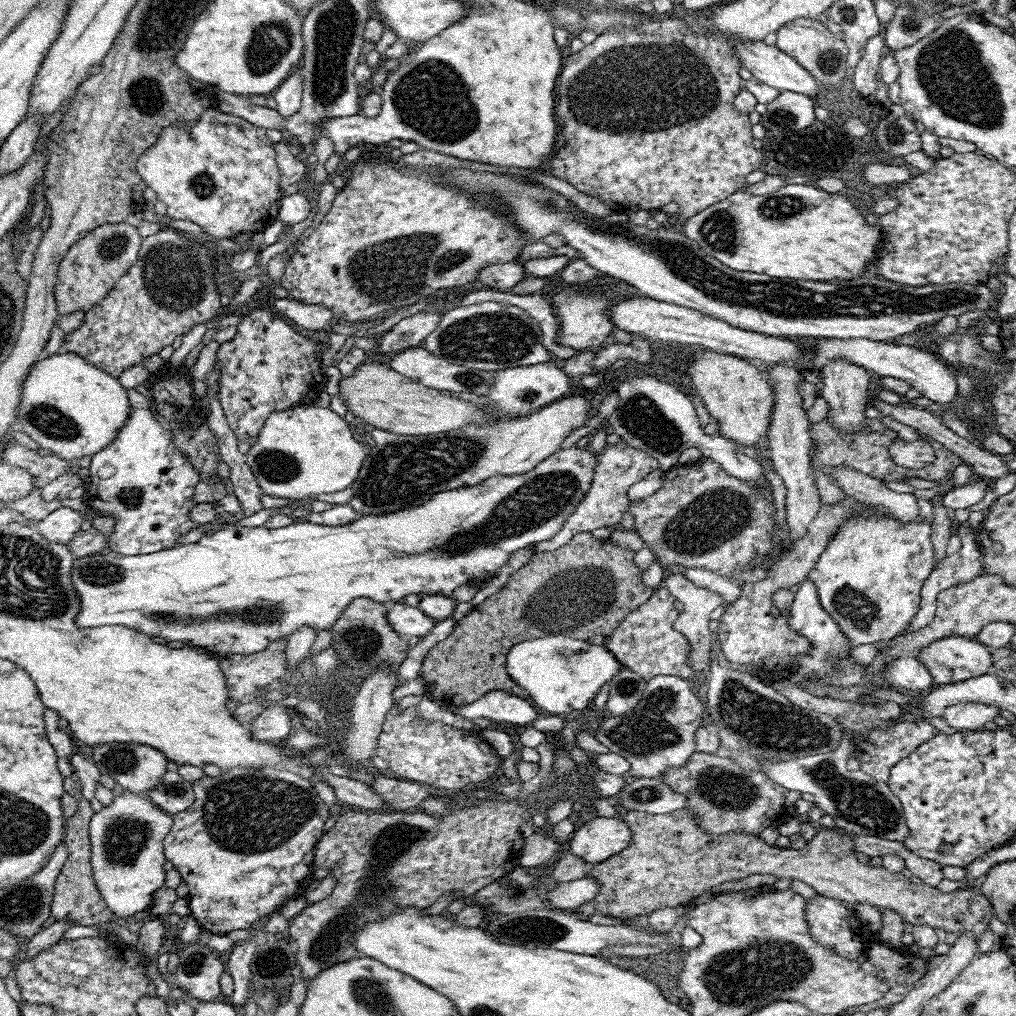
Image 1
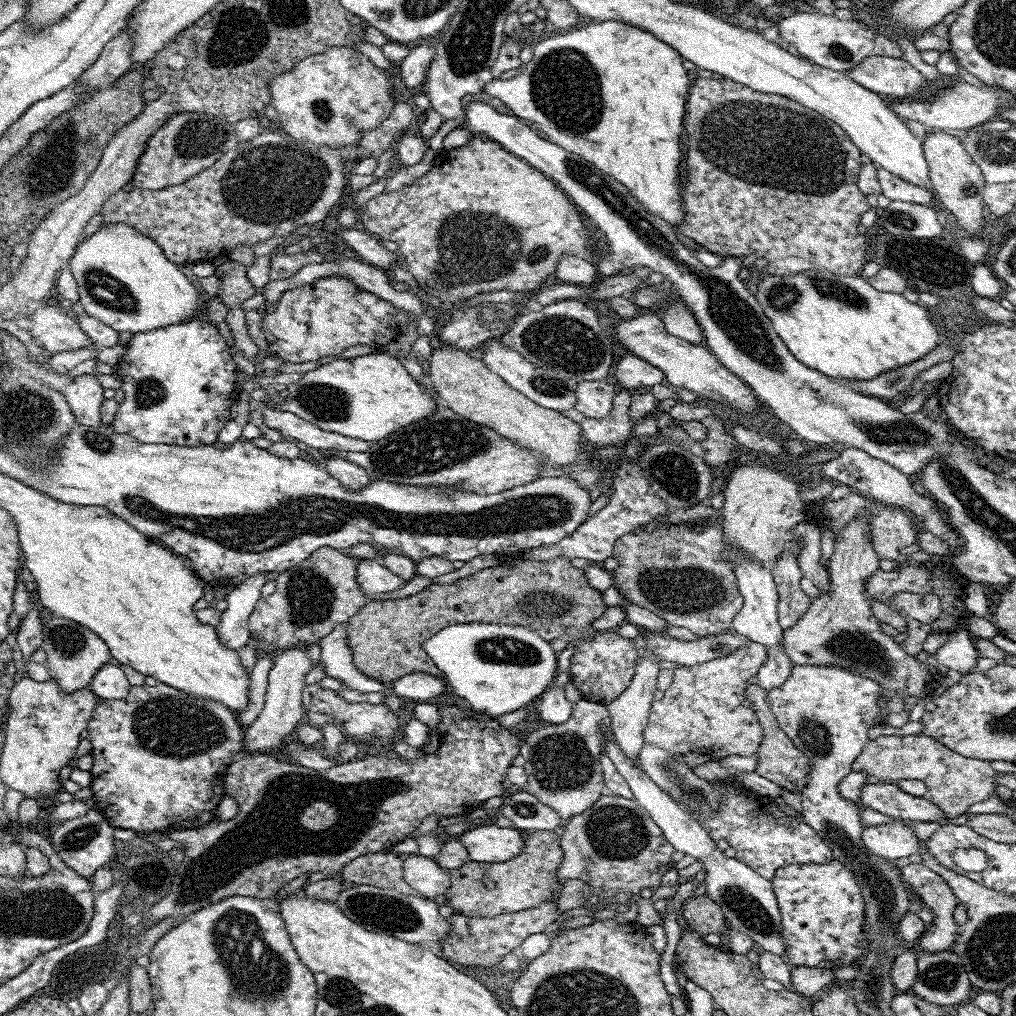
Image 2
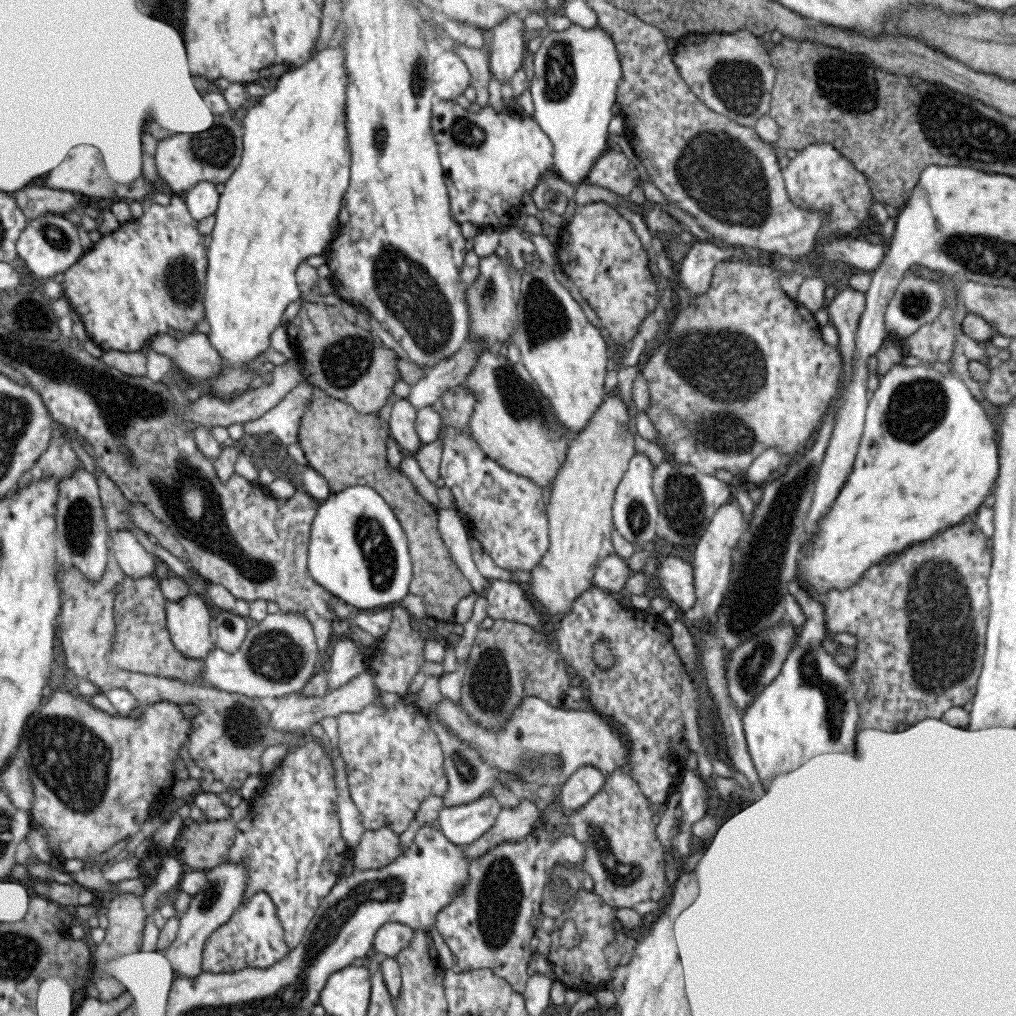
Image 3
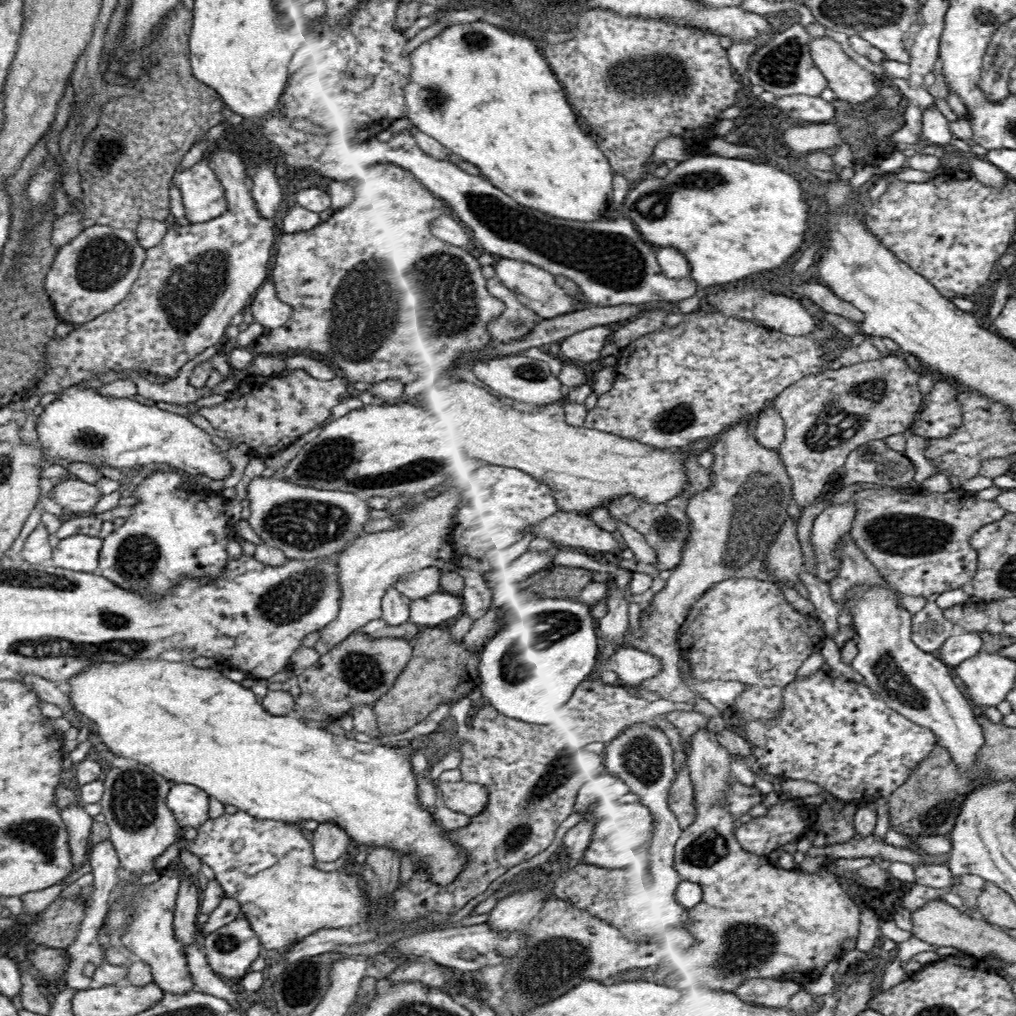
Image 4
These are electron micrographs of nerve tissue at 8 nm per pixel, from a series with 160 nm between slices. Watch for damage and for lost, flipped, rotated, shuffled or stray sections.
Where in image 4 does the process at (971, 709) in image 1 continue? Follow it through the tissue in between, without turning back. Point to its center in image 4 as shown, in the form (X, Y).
(988, 678)

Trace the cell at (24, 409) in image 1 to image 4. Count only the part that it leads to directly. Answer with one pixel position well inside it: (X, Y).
(84, 425)

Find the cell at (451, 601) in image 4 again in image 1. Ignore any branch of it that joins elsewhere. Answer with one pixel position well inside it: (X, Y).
(407, 622)

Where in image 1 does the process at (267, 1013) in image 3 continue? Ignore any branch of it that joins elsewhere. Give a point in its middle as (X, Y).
(870, 576)

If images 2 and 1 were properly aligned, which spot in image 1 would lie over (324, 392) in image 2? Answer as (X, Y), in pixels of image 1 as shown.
(286, 458)

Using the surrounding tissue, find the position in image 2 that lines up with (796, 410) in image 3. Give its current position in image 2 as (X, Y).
(522, 204)

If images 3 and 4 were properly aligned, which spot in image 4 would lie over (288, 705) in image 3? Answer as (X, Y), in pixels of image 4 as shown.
(691, 732)

